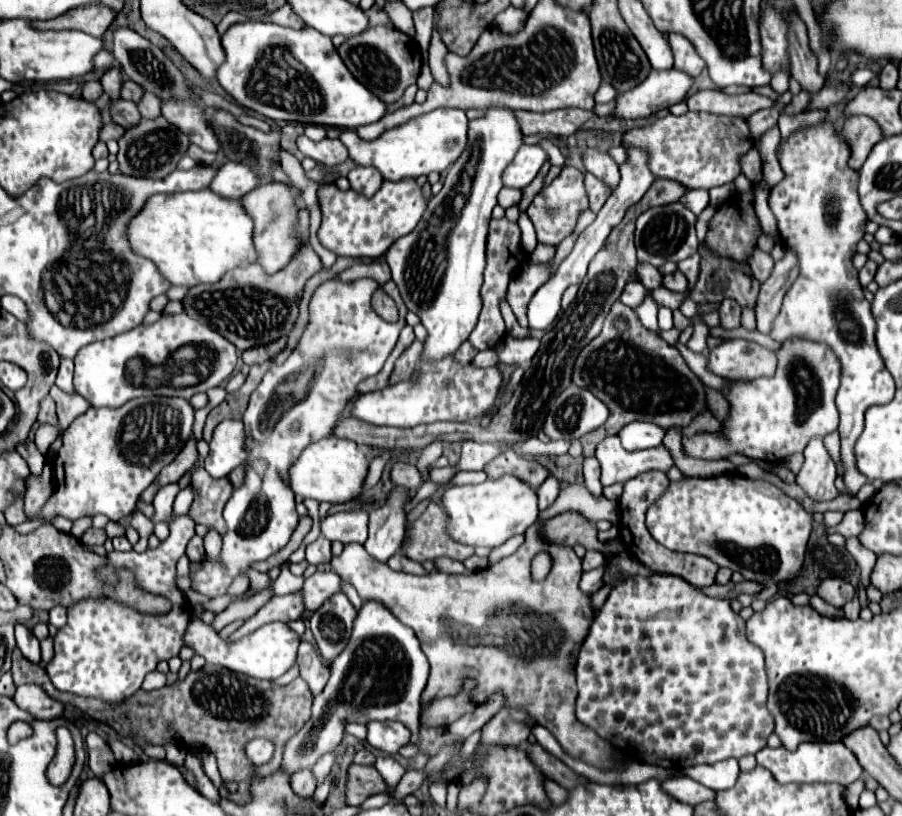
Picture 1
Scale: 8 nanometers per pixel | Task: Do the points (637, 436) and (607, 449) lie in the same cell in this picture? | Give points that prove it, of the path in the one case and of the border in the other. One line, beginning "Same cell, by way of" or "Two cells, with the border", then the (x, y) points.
Two cells, with the border (618, 435), (620, 437), (622, 446), (624, 446), (624, 448), (627, 451), (655, 448), (656, 446), (660, 446), (660, 444), (663, 443)

